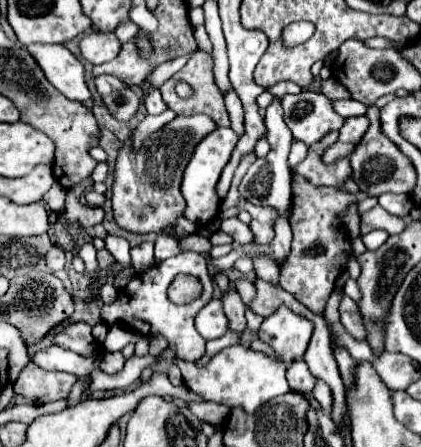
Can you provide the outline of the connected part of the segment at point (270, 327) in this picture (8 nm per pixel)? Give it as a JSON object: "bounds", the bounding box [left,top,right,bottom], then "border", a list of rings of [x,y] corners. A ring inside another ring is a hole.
{"bounds":[258,305,314,363],"border":[[[282,305],[262,321],[258,337],[270,343],[278,353],[278,357],[290,363],[294,359],[304,357],[312,331],[314,331],[314,325],[310,319]]]}

